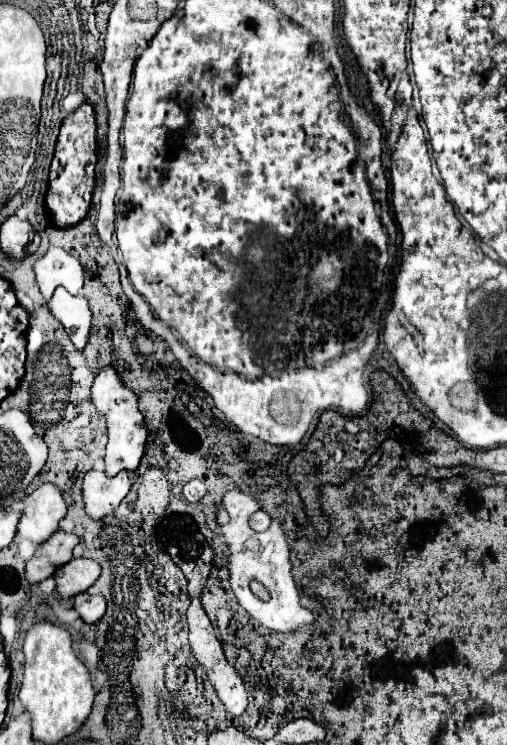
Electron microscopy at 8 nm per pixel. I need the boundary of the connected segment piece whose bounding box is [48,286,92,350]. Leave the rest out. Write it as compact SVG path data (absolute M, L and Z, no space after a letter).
M60 286L48 304L50 312L64 324L74 346L82 350L88 344L92 330L92 314L88 308L88 300L84 300L82 296L68 294L68 290Z

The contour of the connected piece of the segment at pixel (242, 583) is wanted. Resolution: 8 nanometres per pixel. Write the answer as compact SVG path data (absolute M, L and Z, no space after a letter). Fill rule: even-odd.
M228 490L222 496L222 506L230 514L230 524L222 526L222 538L228 546L228 554L224 558L224 564L228 568L228 582L230 592L234 594L236 602L246 610L246 614L256 620L260 626L274 630L274 632L298 632L304 626L310 626L314 622L314 614L300 604L300 594L296 588L296 582L292 578L292 562L290 562L290 544L288 538L280 526L278 520L272 520L270 528L266 532L254 532L248 526L248 518L254 510L262 510L262 500L248 494L246 490ZM258 580L262 582L270 592L270 602L258 600L250 588L248 582Z

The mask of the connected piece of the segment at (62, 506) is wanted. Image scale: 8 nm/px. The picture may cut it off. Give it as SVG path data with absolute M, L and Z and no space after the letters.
M46 482L38 486L24 500L22 518L18 522L18 536L36 544L46 542L56 530L58 522L66 516L66 502L56 484Z

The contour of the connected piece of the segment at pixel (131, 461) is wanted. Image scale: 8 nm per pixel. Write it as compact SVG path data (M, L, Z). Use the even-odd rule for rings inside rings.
M104 366L92 384L92 400L96 408L106 416L106 422L108 422L108 446L106 446L106 456L104 456L106 474L114 476L120 470L134 472L140 464L140 458L144 454L146 440L148 440L144 414L140 414L138 410L138 396L132 390L126 390L122 378L112 366Z

